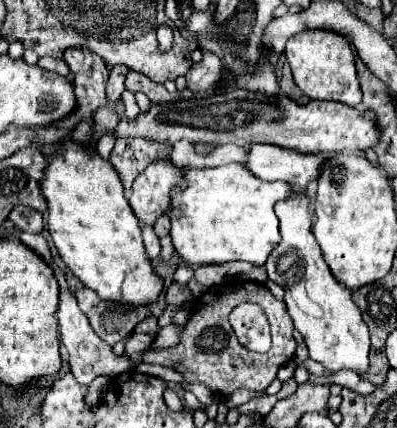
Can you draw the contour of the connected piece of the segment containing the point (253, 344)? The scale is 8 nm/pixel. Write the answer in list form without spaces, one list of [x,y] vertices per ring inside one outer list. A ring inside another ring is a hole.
[[[239,304],[229,314],[231,328],[247,350],[257,353],[266,353],[272,346],[270,325],[263,310],[255,304]]]

